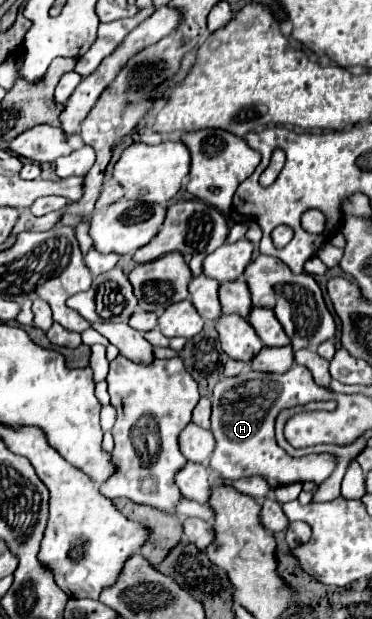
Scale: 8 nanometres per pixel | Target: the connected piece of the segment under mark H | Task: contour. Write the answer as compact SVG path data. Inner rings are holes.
M292 365L286 373L256 373L256 371L242 371L238 377L230 377L230 379L222 379L218 381L218 385L214 387L214 395L212 395L212 435L216 439L216 449L210 457L210 469L214 469L222 479L242 479L246 475L262 475L262 479L266 479L270 483L272 489L280 487L280 485L288 485L288 483L306 483L312 481L316 485L324 483L336 467L336 459L330 453L312 453L312 455L304 455L304 457L290 457L282 447L278 447L276 439L274 439L274 419L276 415L286 409L286 407L294 407L294 405L304 405L308 401L330 401L334 399L334 391L318 387L310 375L310 371L302 365Z

